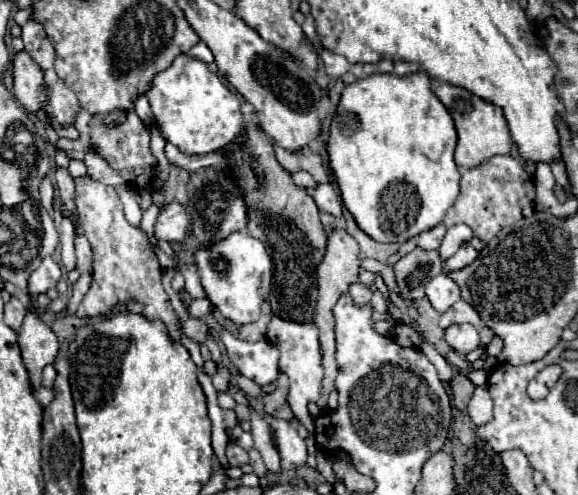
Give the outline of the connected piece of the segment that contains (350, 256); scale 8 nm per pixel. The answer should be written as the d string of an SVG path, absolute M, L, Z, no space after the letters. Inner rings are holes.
M336 227L328 233L328 243L326 243L326 255L322 259L322 263L318 265L318 311L316 311L316 325L320 329L320 345L322 345L322 365L324 365L324 389L322 389L322 397L318 399L318 405L324 407L328 401L328 393L334 389L334 379L338 373L336 367L335 351L335 319L332 309L338 301L338 297L342 293L348 291L348 285L358 281L358 269L360 269L360 251L358 251L358 243L352 235L348 235L344 229Z

